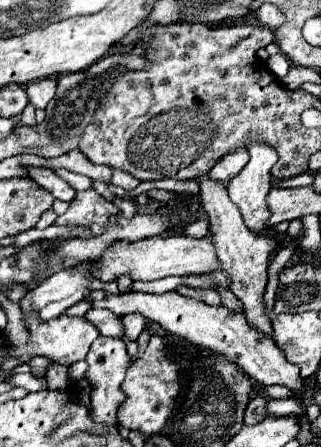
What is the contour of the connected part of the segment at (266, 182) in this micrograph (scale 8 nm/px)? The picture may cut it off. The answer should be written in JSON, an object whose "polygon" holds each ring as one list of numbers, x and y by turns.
{"polygon":[[250,142,248,152,250,152,250,162,242,168,242,172,234,180,230,180,228,194,230,194,230,200,242,212,242,218,244,218,246,226,256,234,262,234,266,230,266,222,270,218,270,210,268,210,268,204,266,204,266,196,272,190,272,174,270,174,270,170,276,164,278,154,274,154,272,146,258,144,258,142]]}

